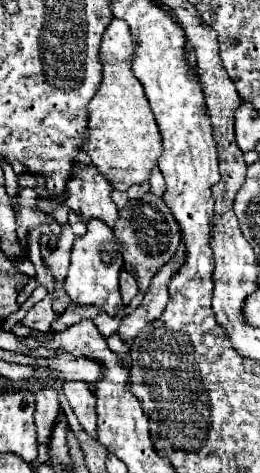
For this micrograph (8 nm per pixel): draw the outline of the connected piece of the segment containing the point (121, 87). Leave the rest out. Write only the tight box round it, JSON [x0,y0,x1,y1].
[84,18,162,192]

